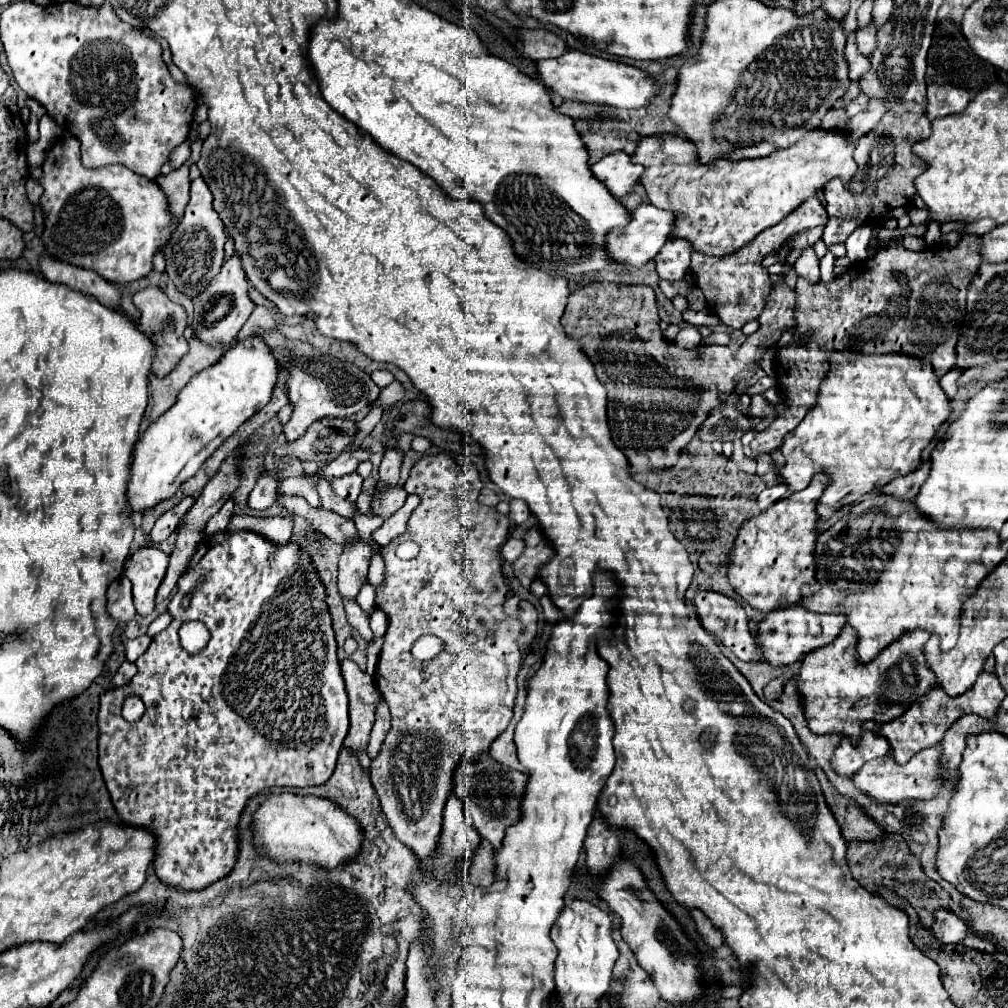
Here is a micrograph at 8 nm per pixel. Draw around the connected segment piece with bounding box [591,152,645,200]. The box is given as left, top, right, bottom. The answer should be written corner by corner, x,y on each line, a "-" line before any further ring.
613,152
613,154
603,156
599,162
595,162
591,166
591,170
595,172
595,176
599,180
603,180
607,184
607,188
613,192
613,196
617,200
621,200
623,196
633,192
633,188
641,180
641,174
645,168
641,164
633,164
629,154

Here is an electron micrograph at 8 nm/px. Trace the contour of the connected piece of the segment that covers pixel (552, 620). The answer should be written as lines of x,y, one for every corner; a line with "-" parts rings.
544,594
540,598
540,603
542,604
542,609
545,615
545,621
550,624
556,624
562,619
562,615
555,605
552,605
553,602
548,594

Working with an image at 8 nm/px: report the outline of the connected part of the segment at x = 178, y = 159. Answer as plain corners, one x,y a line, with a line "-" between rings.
179,144
175,150
173,150
173,154
171,154
171,164
173,164
173,168
179,168
187,158
191,156
191,144

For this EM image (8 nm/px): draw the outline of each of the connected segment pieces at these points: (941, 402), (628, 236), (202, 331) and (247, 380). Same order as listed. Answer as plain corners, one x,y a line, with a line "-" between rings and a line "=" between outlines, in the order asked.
833,352
831,358
829,358
829,364
831,364
831,368
829,368
829,372
827,372
827,376
825,376
825,380
823,380
823,384
821,384
821,388
819,388
817,404
807,412
807,416
801,420
801,424
799,424
793,432
787,434
787,440
785,440
783,446
781,446
781,452
783,452
783,456
785,456
785,466
779,470
779,476
783,478
783,482
785,482
791,490
797,492
797,490
803,490
803,488
811,482
813,474
817,474
817,472
827,472
827,474
833,478
833,482
831,482
831,486
827,488
827,492
823,494
821,502
823,502
823,504
839,504
839,506
845,506
845,504
857,504
857,502
861,502
861,498
863,498
867,492
871,492
873,488
881,488
881,486
889,484
891,480
895,480
897,476
905,476
905,474
917,470
917,468
921,466
921,452
923,452
925,446
935,438
937,430
941,428
943,422
947,422
947,418
949,418
949,414
951,414
951,400
947,398
945,390
941,388
939,376
935,374
933,366
931,366
927,360
917,358
917,356
911,356
911,354
901,354
901,352
899,352
899,354
897,354
897,352
893,352
893,354
=
641,204
631,214
633,214
633,220
631,220
631,224
627,224
627,228
611,232
611,236
607,238
607,248
609,248
611,256
615,258
615,262
631,264
631,266
643,266
659,254
663,244
669,242
671,232
675,228
675,214
669,210
655,208
653,204
=
237,252
223,264
219,276
215,278
215,284
207,286
207,292
203,292
203,296
195,296
193,304
195,304
195,320
193,320
195,334
213,344
231,344
255,308
255,304
249,298
249,280
243,270
243,260
=
249,336
229,348
217,364
199,372
183,392
171,412
165,412
151,424
135,444
131,478
127,482
127,504
131,512
145,512
159,502
169,500
183,482
187,482
205,460
273,396
279,362
263,336

